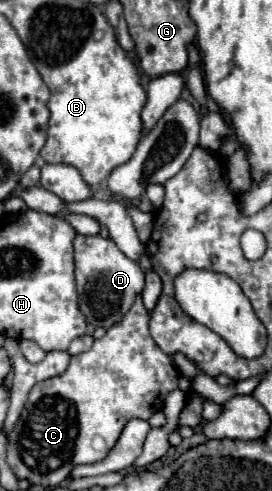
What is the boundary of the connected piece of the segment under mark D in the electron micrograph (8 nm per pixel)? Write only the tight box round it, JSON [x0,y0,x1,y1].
[74,236,144,328]

